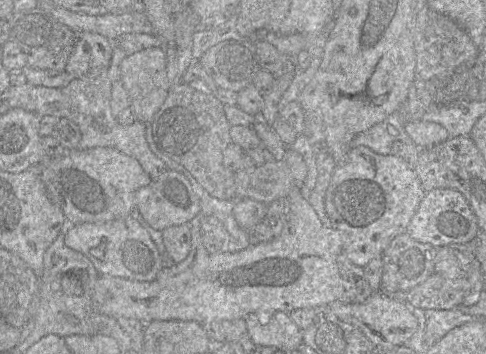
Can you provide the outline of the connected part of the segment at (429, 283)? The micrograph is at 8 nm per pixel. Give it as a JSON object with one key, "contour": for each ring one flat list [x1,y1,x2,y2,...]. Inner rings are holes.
{"contour":[[433,273,427,280,408,291,387,293,390,297,406,303,410,308,452,309,463,303,470,290,466,275,447,279]]}

